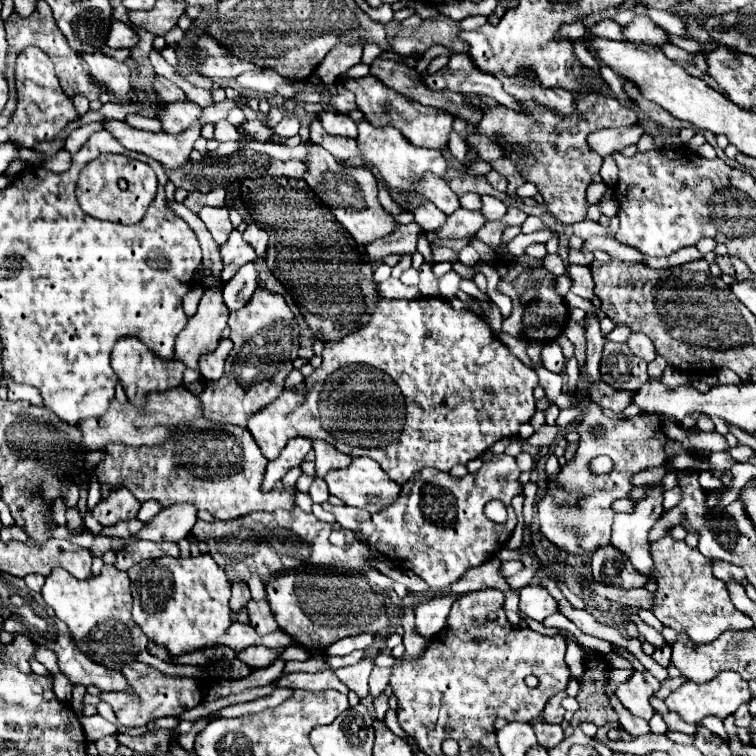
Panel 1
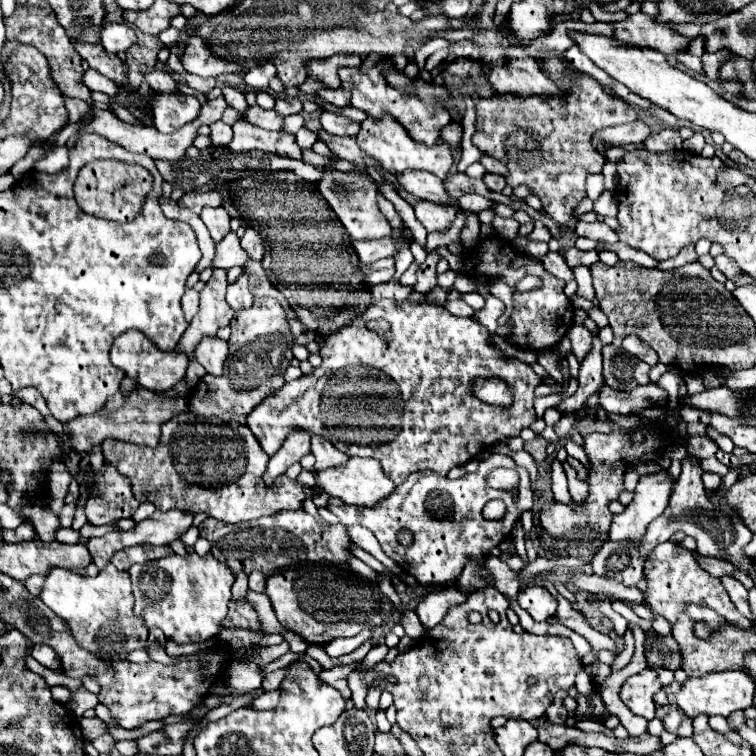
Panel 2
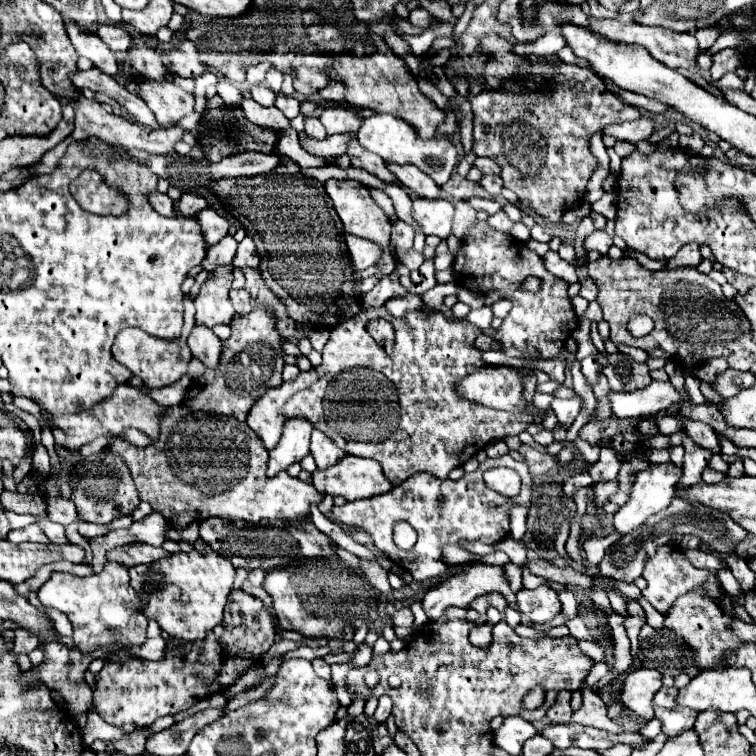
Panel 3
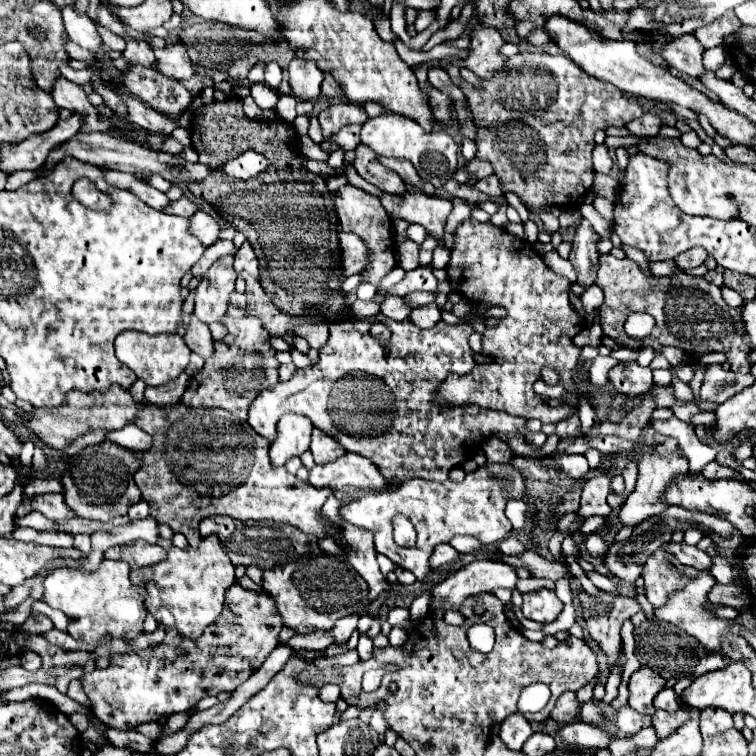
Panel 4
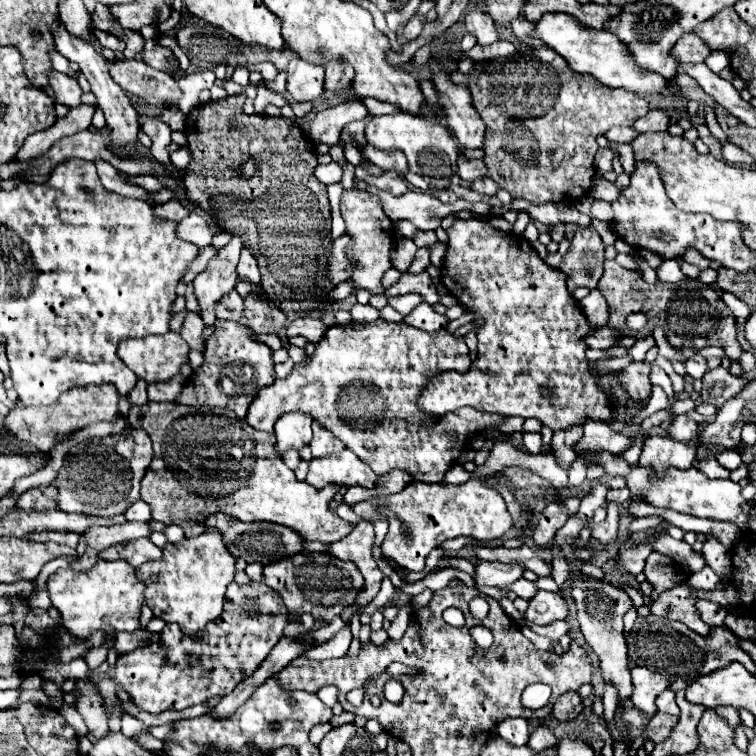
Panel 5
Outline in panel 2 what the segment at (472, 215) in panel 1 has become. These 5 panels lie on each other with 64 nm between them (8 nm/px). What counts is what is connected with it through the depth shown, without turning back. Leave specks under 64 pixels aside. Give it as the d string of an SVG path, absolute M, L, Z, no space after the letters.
M458 210L456 214L456 220L444 228L444 230L438 230L438 232L432 232L428 234L428 240L426 240L426 250L434 250L438 246L450 246L454 242L460 242L460 234L466 226L466 212L464 210Z

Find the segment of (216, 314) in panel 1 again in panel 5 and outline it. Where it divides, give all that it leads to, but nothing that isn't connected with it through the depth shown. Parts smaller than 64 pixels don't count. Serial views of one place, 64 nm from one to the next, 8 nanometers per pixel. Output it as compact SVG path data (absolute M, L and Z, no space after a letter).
M234 236L210 262L200 276L194 280L194 294L200 306L200 318L206 326L216 322L216 306L224 298L224 294L232 292L238 280L236 264L242 250L242 238Z

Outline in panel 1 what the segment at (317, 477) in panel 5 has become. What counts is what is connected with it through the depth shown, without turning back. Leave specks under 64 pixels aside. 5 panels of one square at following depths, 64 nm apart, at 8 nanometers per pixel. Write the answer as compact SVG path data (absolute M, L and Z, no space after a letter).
M354 458L348 468L330 472L330 476L326 476L326 484L328 484L330 494L338 496L346 506L364 508L368 512L386 510L388 506L392 506L398 500L398 496L402 492L402 486L396 484L394 480L390 480L386 476L386 472L380 468L380 464L376 464L372 458Z

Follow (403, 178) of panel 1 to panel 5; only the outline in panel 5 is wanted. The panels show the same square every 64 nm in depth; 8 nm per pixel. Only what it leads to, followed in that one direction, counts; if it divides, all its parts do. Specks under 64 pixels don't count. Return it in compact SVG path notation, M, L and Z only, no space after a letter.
M394 112L388 116L376 116L366 126L366 142L378 150L402 150L414 174L422 176L432 188L444 190L456 172L458 146L450 130L426 116L408 116L406 112Z

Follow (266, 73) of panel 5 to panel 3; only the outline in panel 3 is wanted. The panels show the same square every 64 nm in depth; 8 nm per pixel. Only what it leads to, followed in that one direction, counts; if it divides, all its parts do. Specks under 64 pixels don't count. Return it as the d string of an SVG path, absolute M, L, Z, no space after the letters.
M272 67L268 73L266 74L266 79L268 80L268 87L273 92L280 92L282 82L283 82L283 74Z

